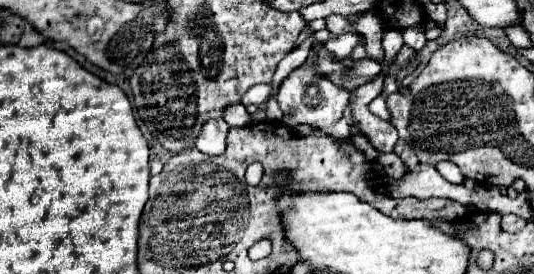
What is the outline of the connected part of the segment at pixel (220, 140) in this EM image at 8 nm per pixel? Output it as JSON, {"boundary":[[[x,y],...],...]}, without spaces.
{"boundary":[[[223,118],[207,120],[201,128],[201,134],[197,136],[195,146],[207,156],[223,154],[223,150],[227,146],[227,134],[229,134],[229,126]]]}

